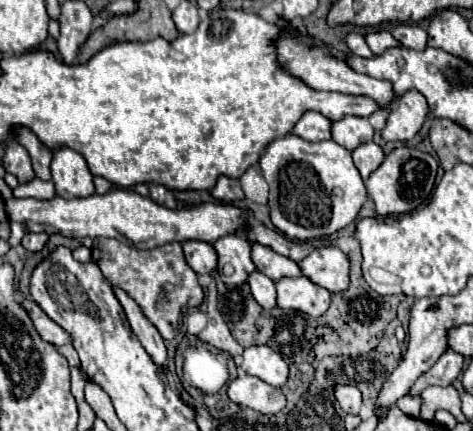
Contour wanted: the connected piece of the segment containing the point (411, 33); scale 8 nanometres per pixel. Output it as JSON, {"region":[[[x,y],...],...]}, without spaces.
{"region":[[[396,25],[392,29],[392,37],[408,49],[422,51],[426,49],[426,31],[420,25]]]}

